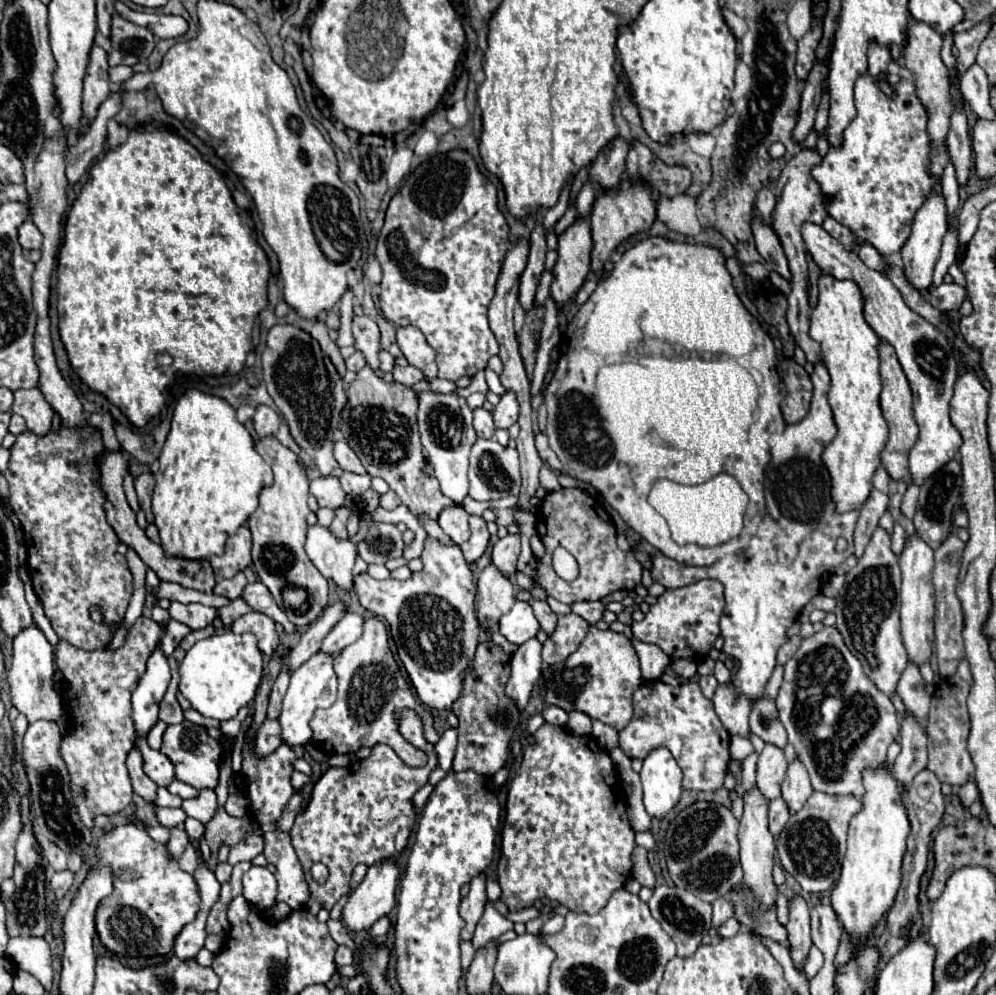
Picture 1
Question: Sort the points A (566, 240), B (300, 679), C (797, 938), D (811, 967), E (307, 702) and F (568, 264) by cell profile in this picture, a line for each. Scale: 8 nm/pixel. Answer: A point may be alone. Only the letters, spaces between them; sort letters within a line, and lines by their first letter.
A F
B E
C
D

